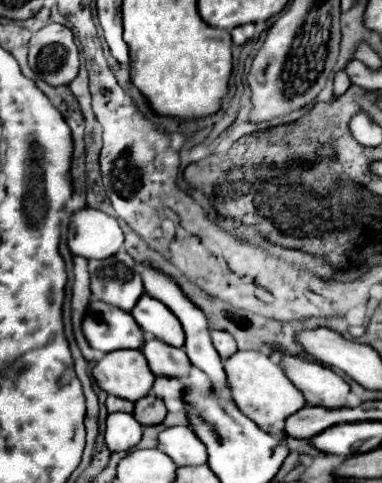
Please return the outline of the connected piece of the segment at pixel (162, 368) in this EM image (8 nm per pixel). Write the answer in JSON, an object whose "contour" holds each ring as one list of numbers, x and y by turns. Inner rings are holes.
{"contour":[[147,339,141,351,145,353,153,375,167,375,173,379,183,379,189,375,191,363,183,349,169,347,167,343,161,343,157,339]]}

